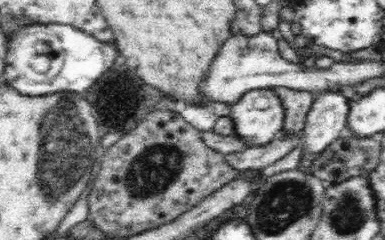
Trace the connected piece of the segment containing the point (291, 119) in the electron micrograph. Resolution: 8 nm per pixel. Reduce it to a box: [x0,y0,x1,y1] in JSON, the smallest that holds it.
[274,88,315,139]

